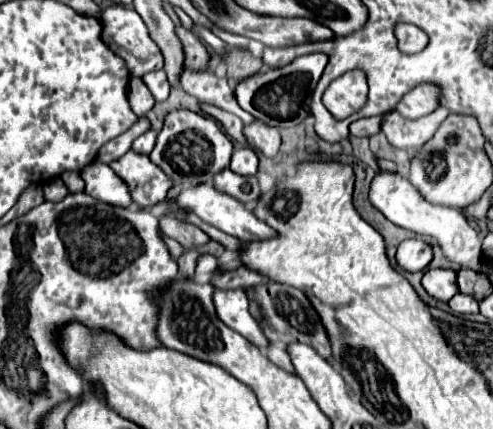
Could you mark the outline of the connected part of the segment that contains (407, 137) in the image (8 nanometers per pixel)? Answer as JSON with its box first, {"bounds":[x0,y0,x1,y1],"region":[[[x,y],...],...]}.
{"bounds":[381,108,449,148],"region":[[[437,108],[429,116],[417,118],[417,120],[405,120],[403,116],[397,116],[397,110],[385,114],[381,132],[387,136],[387,140],[395,148],[421,148],[439,128],[439,124],[449,116],[447,108]]]}

